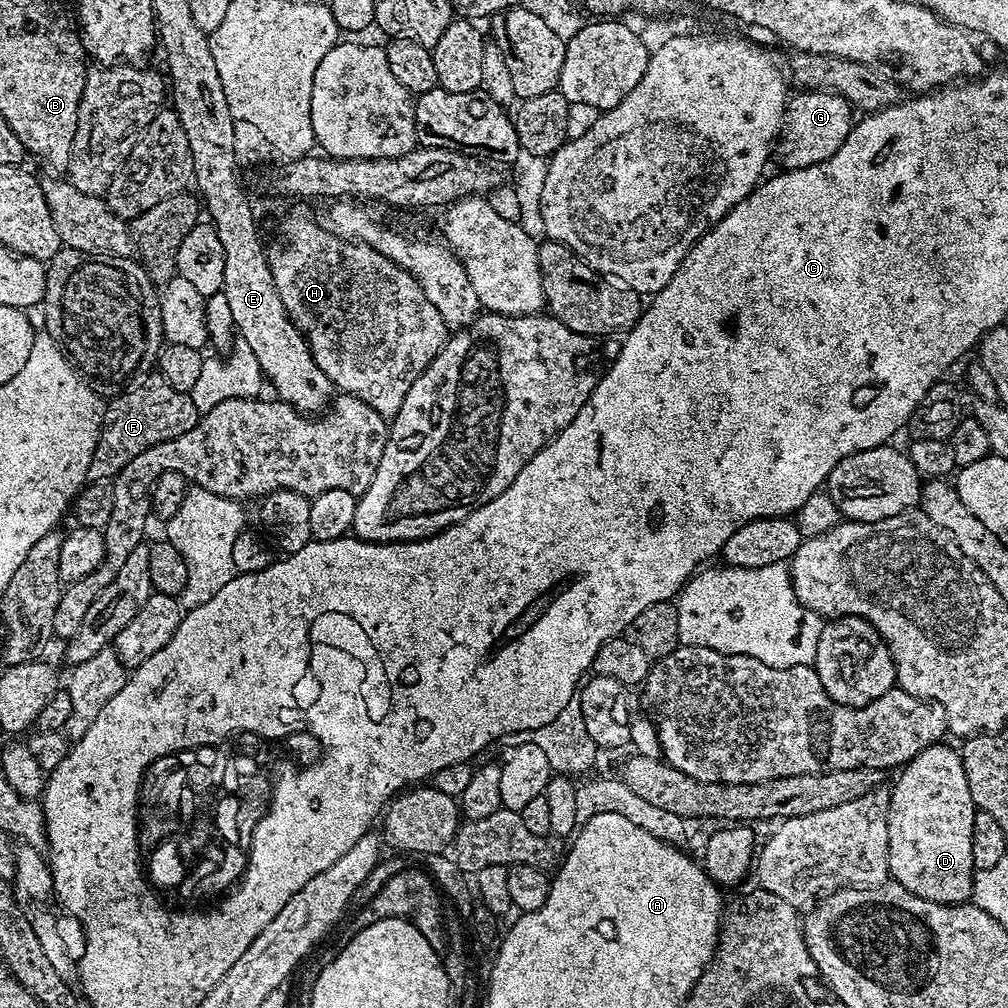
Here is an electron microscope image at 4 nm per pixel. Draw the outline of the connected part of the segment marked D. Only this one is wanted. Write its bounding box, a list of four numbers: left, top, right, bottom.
[888,743,977,904]

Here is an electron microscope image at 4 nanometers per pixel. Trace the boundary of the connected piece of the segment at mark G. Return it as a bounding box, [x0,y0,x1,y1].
[774,90,854,170]

